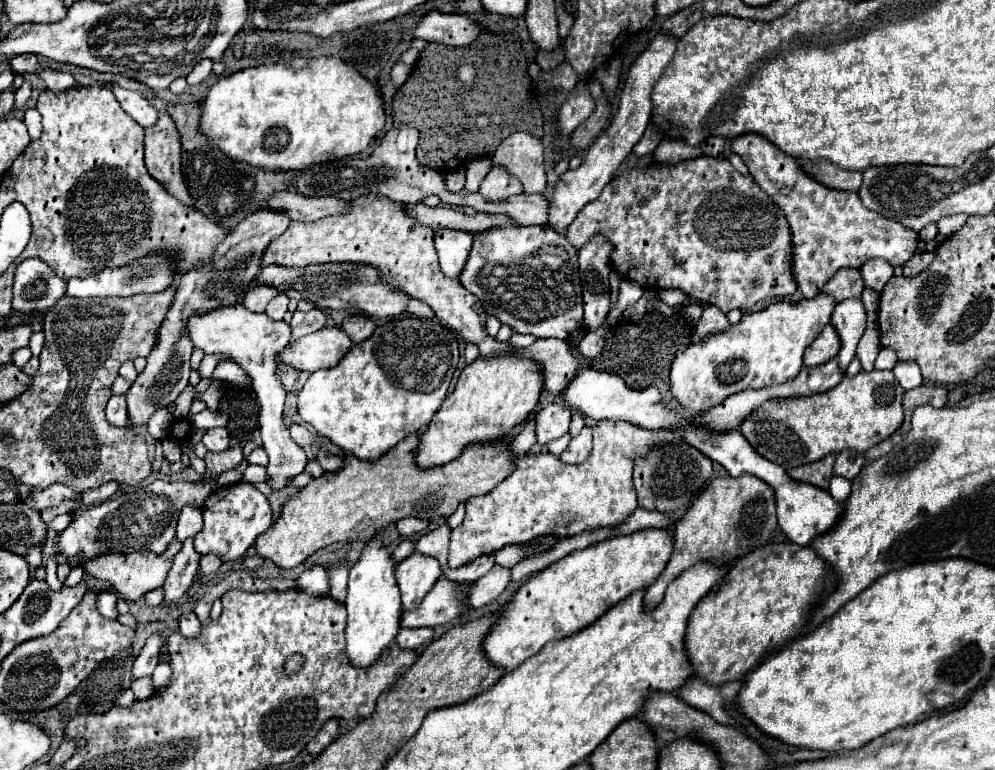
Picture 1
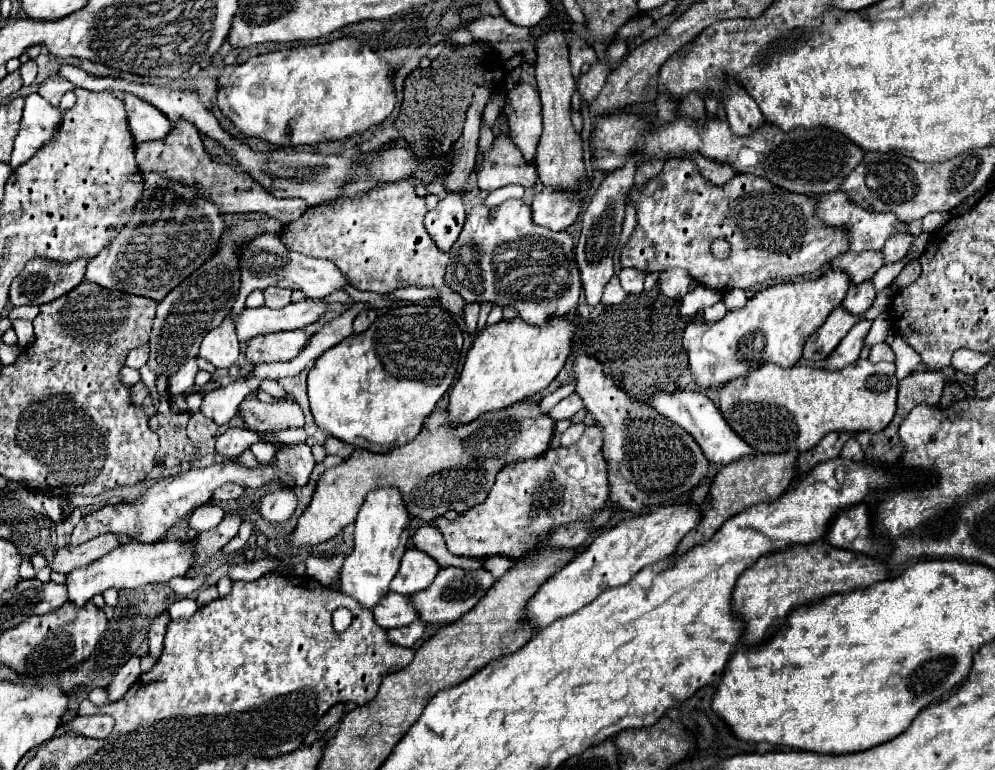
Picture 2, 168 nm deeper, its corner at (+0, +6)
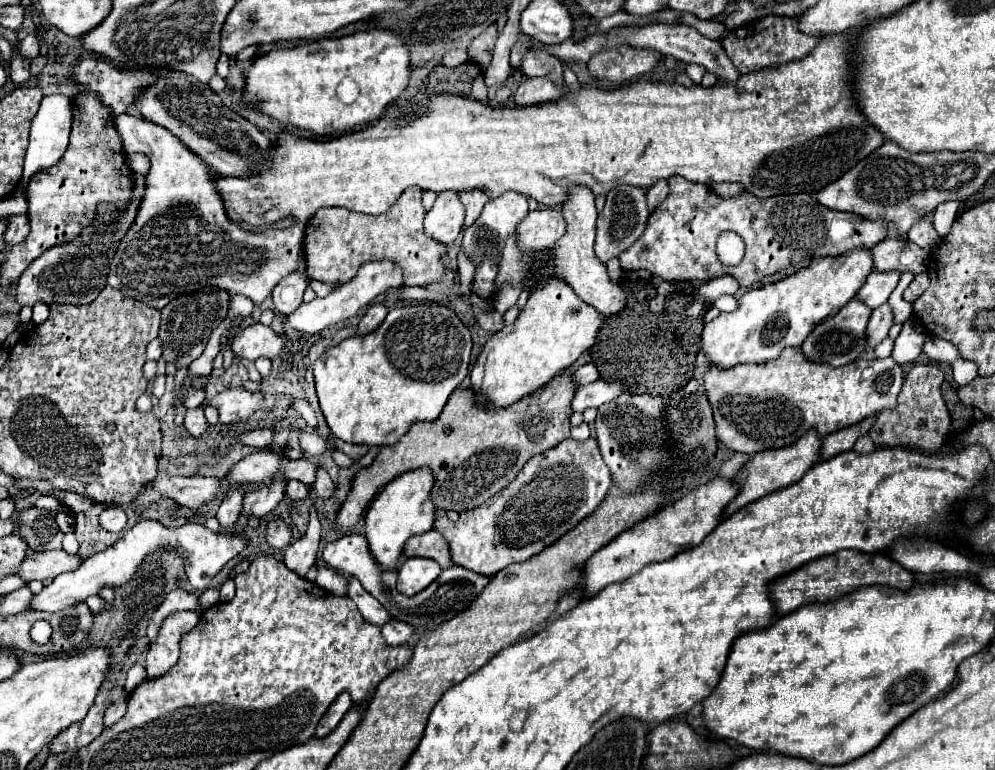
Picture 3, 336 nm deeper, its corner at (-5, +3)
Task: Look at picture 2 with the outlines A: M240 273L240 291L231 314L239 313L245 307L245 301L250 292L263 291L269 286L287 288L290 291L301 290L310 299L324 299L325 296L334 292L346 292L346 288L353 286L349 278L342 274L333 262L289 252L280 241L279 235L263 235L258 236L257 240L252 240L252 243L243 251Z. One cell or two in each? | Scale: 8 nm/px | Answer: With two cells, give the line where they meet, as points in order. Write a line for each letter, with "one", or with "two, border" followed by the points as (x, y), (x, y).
A: one

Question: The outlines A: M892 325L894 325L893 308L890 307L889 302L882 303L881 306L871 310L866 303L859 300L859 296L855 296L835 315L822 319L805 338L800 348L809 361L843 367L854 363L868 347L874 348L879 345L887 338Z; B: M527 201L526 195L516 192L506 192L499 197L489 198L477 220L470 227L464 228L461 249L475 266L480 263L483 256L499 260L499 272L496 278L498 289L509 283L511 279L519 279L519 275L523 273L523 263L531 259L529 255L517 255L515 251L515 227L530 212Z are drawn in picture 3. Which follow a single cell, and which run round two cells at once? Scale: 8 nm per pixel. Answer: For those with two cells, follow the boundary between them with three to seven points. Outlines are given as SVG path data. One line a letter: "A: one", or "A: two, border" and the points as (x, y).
A: two, border (873, 310), (866, 326), (866, 342), (868, 346)
B: one

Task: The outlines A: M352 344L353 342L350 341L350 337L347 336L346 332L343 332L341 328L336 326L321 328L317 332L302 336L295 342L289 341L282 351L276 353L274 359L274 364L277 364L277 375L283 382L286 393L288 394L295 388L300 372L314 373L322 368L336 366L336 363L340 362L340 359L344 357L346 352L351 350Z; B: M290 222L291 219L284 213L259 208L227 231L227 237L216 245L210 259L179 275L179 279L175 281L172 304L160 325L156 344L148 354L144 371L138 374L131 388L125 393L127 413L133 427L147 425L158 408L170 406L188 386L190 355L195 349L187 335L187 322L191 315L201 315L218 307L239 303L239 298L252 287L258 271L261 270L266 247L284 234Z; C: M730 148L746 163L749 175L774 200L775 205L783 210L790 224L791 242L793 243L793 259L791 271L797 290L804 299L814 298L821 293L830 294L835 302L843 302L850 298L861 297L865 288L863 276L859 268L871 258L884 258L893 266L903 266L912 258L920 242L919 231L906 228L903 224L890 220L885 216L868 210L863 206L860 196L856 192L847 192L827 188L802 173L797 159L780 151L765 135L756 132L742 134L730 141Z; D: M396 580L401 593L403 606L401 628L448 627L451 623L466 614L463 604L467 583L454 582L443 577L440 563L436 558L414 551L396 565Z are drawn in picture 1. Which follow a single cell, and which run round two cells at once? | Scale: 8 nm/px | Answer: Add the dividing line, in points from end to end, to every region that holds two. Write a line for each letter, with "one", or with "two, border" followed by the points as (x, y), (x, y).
A: two, border (277, 364), (281, 362), (290, 365), (299, 372)
B: one
C: two, border (858, 269), (841, 268), (822, 287), (823, 292)
D: two, border (443, 577), (425, 594), (416, 607), (411, 609), (403, 608)

